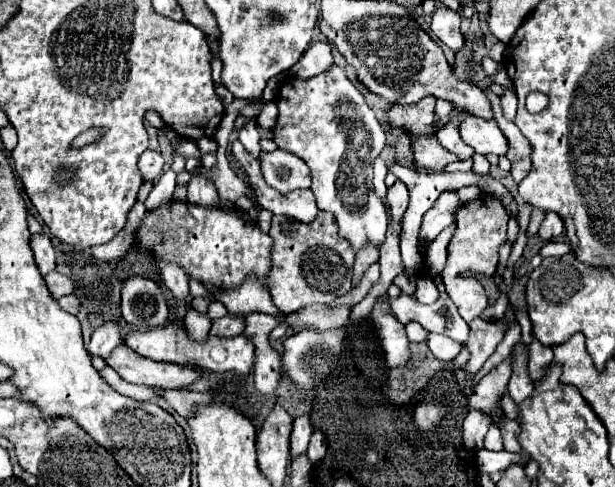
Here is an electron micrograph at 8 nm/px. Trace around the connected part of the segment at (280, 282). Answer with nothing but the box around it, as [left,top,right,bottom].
[270,212,354,312]

